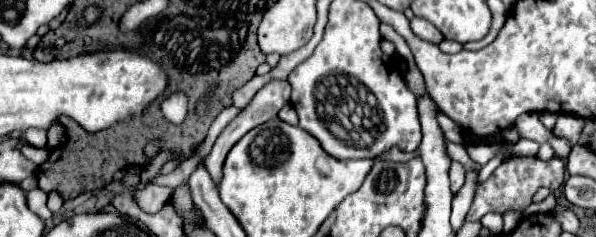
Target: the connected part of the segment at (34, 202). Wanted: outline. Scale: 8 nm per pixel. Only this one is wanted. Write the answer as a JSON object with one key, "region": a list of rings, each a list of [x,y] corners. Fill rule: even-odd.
{"region":[[[31,189],[29,193],[27,193],[27,205],[29,205],[29,209],[33,211],[33,213],[37,213],[43,221],[47,221],[47,219],[51,219],[53,217],[53,213],[47,209],[47,193],[43,191],[43,189]]]}

